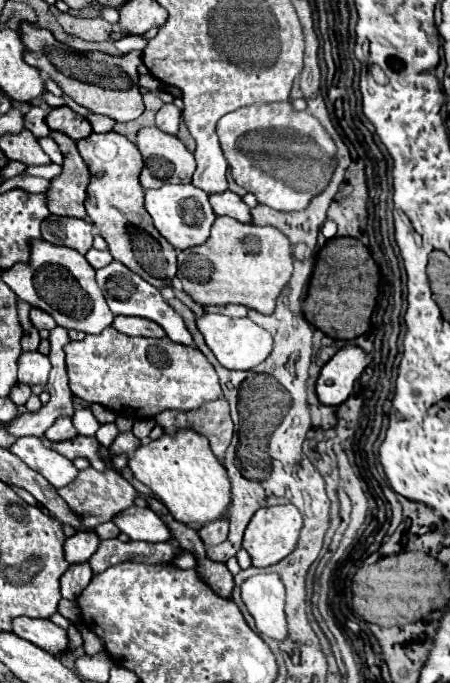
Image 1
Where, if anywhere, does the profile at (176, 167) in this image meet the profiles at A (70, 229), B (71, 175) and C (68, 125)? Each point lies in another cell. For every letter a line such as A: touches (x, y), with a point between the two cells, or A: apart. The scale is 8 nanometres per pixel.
A: apart
B: apart
C: apart

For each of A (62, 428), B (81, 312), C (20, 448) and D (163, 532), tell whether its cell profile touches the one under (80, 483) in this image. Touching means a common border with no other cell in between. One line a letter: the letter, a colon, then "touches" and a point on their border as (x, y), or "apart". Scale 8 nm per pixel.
A: apart
B: apart
C: touches (69, 482)
D: touches (123, 511)

